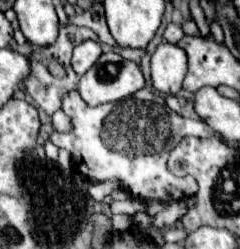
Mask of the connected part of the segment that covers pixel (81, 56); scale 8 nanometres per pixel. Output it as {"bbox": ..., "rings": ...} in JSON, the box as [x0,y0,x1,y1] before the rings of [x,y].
{"bbox":[71,40,103,76],"rings":[[[85,40],[85,42],[81,42],[81,44],[73,50],[73,58],[71,58],[73,70],[75,70],[79,76],[85,74],[85,72],[97,62],[97,58],[101,56],[101,52],[103,52],[103,48],[101,48],[99,42],[95,42],[95,40]]]}

